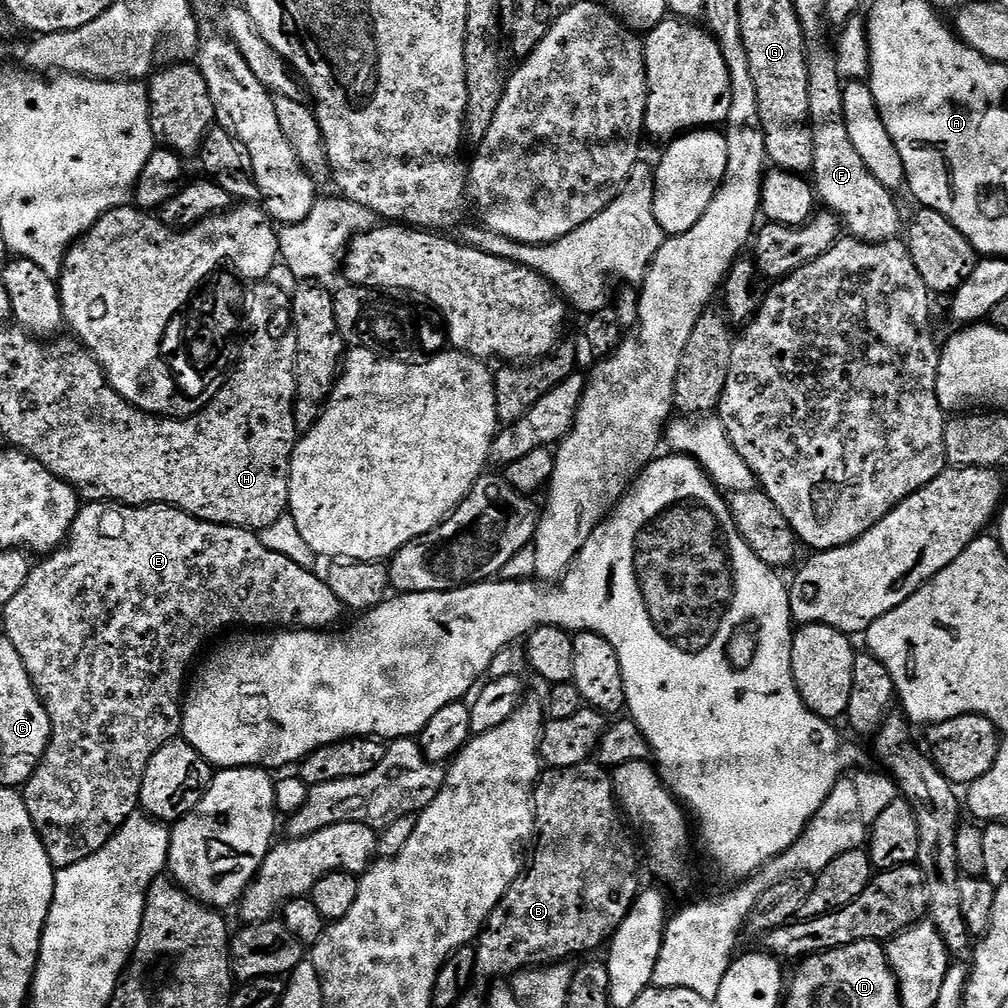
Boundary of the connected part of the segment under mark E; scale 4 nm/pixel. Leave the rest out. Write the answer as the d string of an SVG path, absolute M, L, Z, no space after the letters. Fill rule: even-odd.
M88 502L81 507L66 543L51 553L41 564L33 567L26 578L26 586L2 606L4 612L3 635L14 642L14 650L22 658L30 674L32 684L40 695L46 714L50 718L52 737L46 754L38 770L22 785L22 795L26 810L40 835L42 846L50 858L52 867L59 870L74 866L85 860L90 854L102 850L106 842L122 827L131 816L137 815L140 808L140 787L146 774L150 758L169 740L175 740L182 732L182 701L186 695L186 681L193 667L192 659L196 651L211 638L215 632L228 628L231 624L245 624L248 630L328 630L342 613L338 594L330 590L327 579L311 568L298 566L290 562L286 554L274 554L262 543L255 531L235 528L229 524L212 524L209 520L199 520L181 508L166 504L145 504L133 506L115 502Z

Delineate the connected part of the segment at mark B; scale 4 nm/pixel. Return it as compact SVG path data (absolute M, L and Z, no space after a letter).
M589 762L578 766L570 766L569 768L553 768L545 771L540 779L536 781L534 803L536 805L536 830L534 843L530 848L530 855L527 857L520 877L508 887L502 902L498 902L495 910L488 915L488 922L484 925L478 937L478 943L475 945L476 970L481 977L484 975L496 976L492 978L508 978L529 968L571 961L571 956L576 956L579 952L586 951L587 948L596 948L600 943L603 945L605 941L615 934L617 926L624 921L626 914L642 891L642 885L640 885L640 860L636 857L637 841L635 839L632 841L628 837L629 829L626 827L625 821L622 819L621 809L618 807L616 789L612 786L612 777L599 764Z

